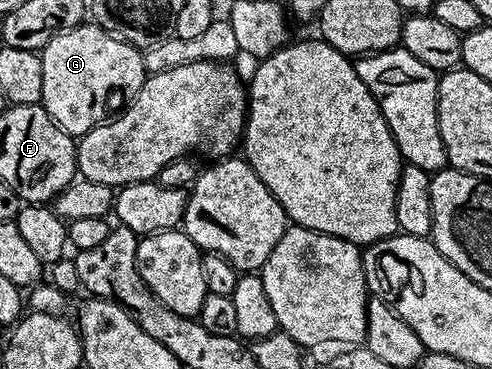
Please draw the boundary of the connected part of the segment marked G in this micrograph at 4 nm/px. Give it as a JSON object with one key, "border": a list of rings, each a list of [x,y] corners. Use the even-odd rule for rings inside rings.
{"border":[[[91,21],[53,37],[53,41],[43,46],[41,54],[41,105],[51,114],[55,124],[72,137],[86,135],[108,118],[107,102],[114,91],[124,91],[127,97],[133,97],[143,88],[143,81],[149,74],[144,67],[144,52],[140,48],[117,38],[116,35],[110,35],[105,28]]]}

